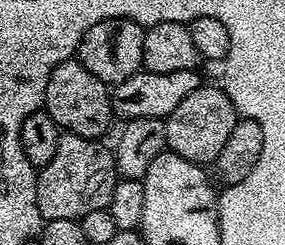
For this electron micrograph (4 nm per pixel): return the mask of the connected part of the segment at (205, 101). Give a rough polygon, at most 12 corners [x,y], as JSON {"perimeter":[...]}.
{"perimeter":[[200,86],[165,117],[167,148],[214,165],[237,110]]}

